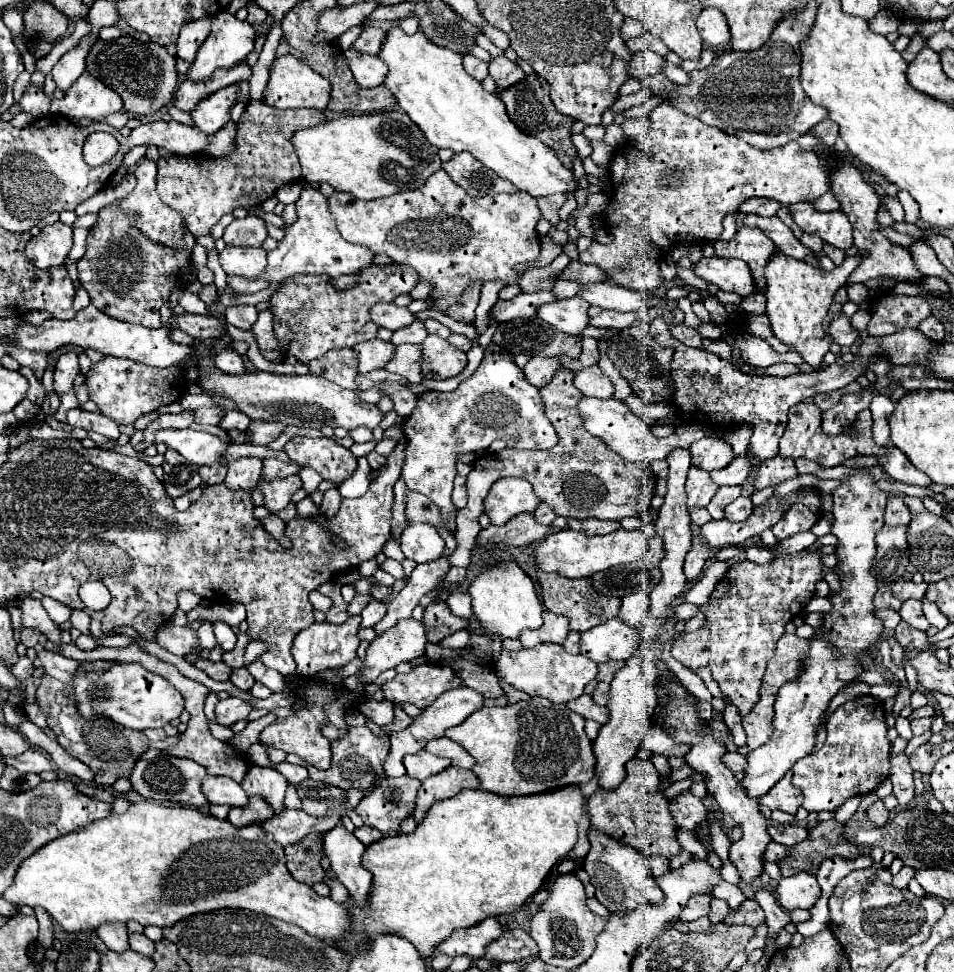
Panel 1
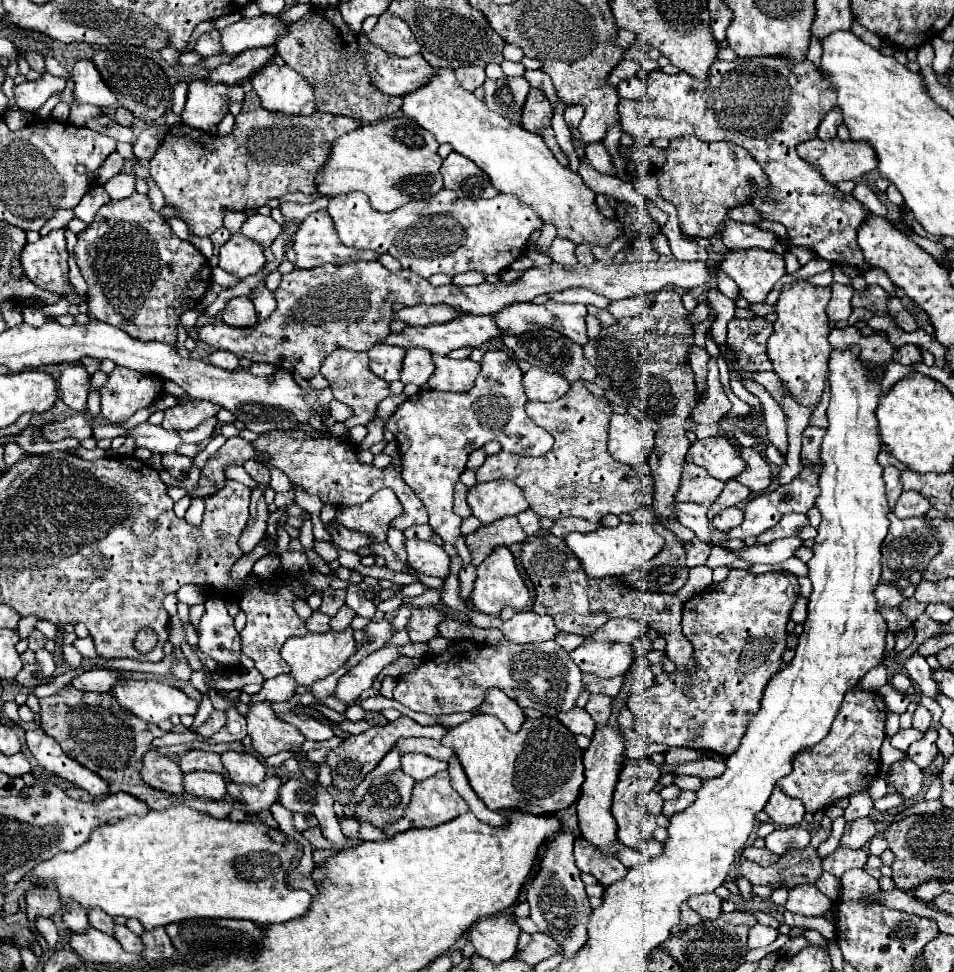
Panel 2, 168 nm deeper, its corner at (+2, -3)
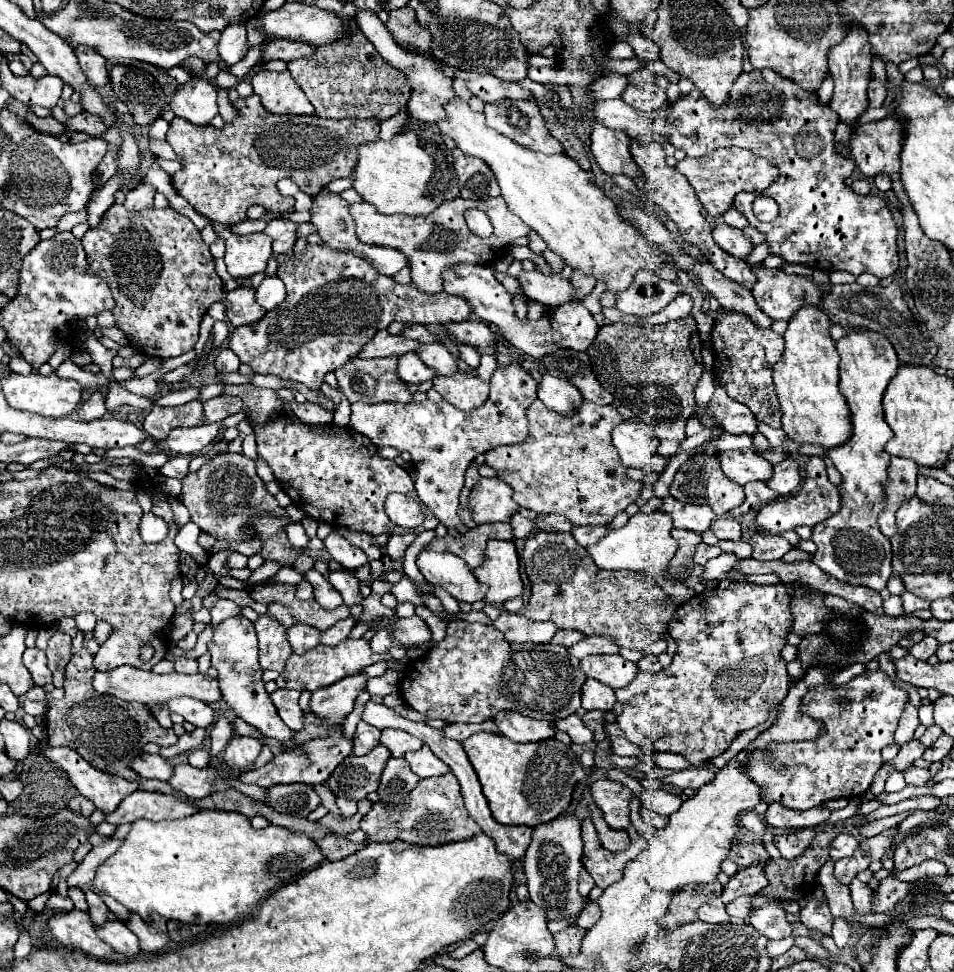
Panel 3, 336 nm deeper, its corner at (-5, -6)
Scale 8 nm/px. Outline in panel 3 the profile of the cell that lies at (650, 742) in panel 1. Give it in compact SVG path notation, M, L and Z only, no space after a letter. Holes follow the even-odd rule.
M613 722L613 724L605 724L605 732L609 734L609 740L611 740L611 752L617 754L617 756L639 756L643 754L641 748L635 748L635 744L631 744L623 732L619 732L619 726Z

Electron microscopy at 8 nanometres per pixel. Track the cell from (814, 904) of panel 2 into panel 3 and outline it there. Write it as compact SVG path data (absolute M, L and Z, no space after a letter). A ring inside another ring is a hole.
M807 898L807 906L801 910L801 924L809 930L817 930L821 934L831 934L833 916L827 904L815 904L815 900Z

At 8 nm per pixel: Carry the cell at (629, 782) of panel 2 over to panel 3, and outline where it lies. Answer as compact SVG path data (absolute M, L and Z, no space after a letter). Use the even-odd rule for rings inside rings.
M597 780L591 784L591 796L611 828L625 830L629 826L631 790L627 786L611 780Z

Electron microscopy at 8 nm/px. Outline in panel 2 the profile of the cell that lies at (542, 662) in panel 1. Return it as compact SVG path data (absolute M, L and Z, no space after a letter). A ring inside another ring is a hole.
M470 639L450 641L445 652L424 661L416 671L398 677L394 699L412 711L428 715L472 711L482 705L484 689L498 687L520 707L538 709L544 715L558 715L576 705L584 689L582 671L556 643L486 643Z

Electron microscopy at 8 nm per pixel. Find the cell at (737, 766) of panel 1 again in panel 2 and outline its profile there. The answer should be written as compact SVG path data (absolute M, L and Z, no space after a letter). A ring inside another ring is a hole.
M702 757L698 761L690 761L690 763L682 763L676 767L676 775L696 775L700 779L714 779L720 777L720 773L726 771L726 763L724 761L714 761L708 757Z

